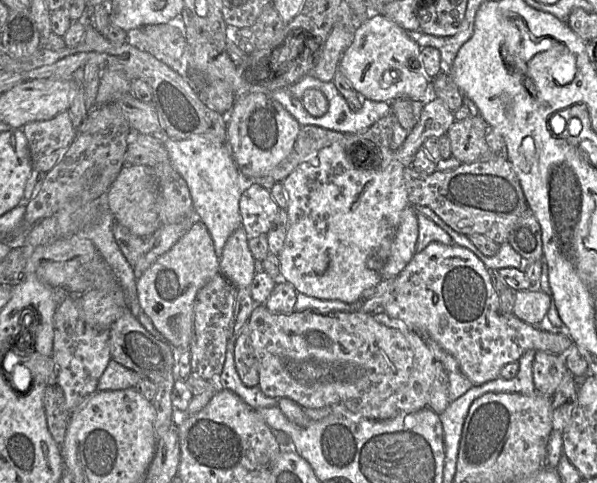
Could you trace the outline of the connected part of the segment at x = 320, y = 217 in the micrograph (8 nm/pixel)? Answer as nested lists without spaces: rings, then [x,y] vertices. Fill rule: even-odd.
[[[429,97],[423,106],[420,119],[409,132],[405,142],[396,150],[376,146],[370,140],[360,140],[365,144],[355,146],[350,155],[346,148],[333,143],[320,149],[308,161],[299,164],[283,181],[288,204],[288,229],[284,246],[279,254],[281,280],[294,286],[297,292],[325,300],[339,300],[353,304],[362,293],[382,281],[381,269],[387,261],[393,240],[400,224],[403,210],[410,205],[404,180],[405,168],[411,166],[416,152],[423,149],[424,141],[430,136],[441,137],[447,134],[454,123],[454,112],[439,99]],[[372,157],[367,165],[356,166],[353,159],[362,163]]]

